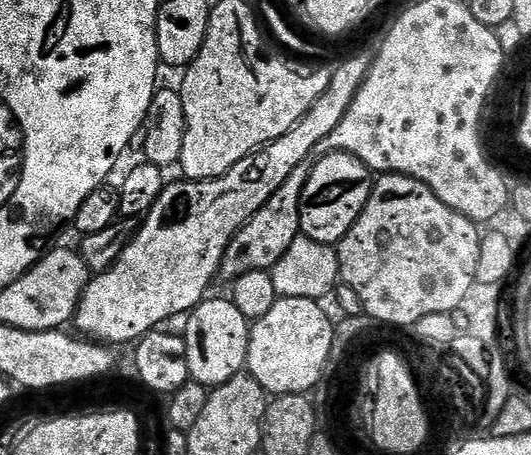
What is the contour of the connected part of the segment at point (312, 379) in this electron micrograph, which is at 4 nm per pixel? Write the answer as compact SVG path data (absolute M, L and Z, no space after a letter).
M283 296L250 327L247 372L270 397L309 394L319 382L335 339L333 324L321 307L315 300Z

